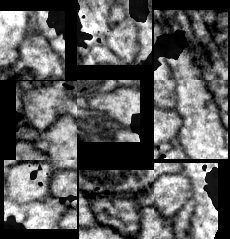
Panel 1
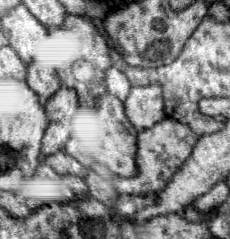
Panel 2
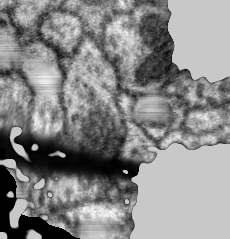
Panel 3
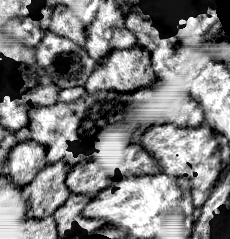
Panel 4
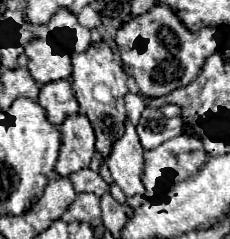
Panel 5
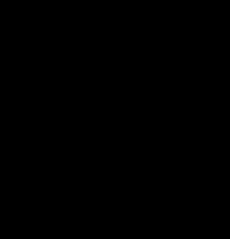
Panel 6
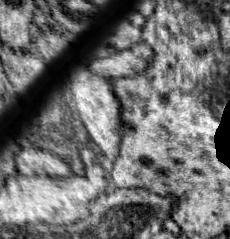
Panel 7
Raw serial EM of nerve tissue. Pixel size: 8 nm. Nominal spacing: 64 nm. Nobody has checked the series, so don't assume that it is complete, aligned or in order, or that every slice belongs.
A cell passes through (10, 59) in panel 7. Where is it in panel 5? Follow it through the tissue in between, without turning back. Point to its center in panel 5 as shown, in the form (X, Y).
(50, 62)

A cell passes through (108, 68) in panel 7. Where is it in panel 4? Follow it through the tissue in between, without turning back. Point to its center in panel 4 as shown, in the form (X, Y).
(64, 20)

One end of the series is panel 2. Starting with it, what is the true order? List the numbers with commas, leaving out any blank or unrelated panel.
2, 5, 3, 1, 4, 7

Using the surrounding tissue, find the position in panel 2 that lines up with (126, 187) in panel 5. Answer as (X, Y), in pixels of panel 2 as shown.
(121, 173)

